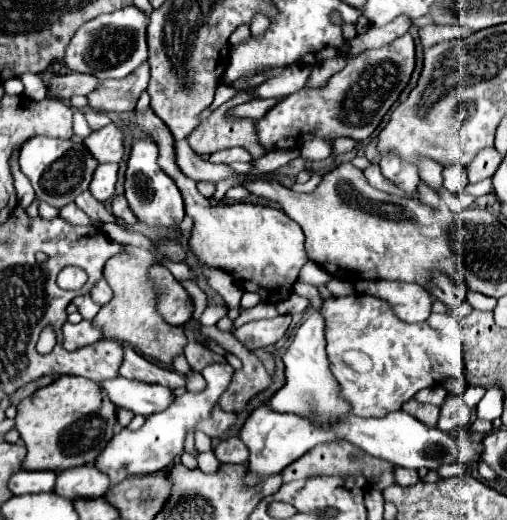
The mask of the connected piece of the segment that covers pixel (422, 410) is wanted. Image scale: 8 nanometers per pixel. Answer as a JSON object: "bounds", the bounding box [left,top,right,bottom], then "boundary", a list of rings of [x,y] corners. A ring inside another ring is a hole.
{"bounds":[402,401,440,427],"boundary":[[[406,401],[402,405],[402,409],[406,413],[410,413],[412,417],[416,417],[418,421],[422,421],[424,425],[428,427],[436,427],[436,421],[438,421],[438,413],[440,413],[440,407],[436,405],[424,405],[424,403],[418,403],[418,401]]]}

